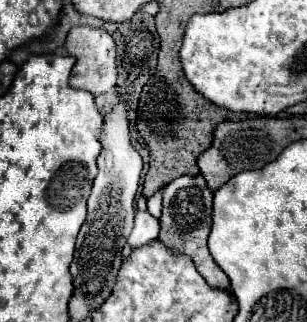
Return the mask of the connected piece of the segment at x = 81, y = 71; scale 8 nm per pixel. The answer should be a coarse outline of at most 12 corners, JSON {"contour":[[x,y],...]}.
{"contour":[[72,28],[72,88],[116,86],[116,44],[104,28]]}

